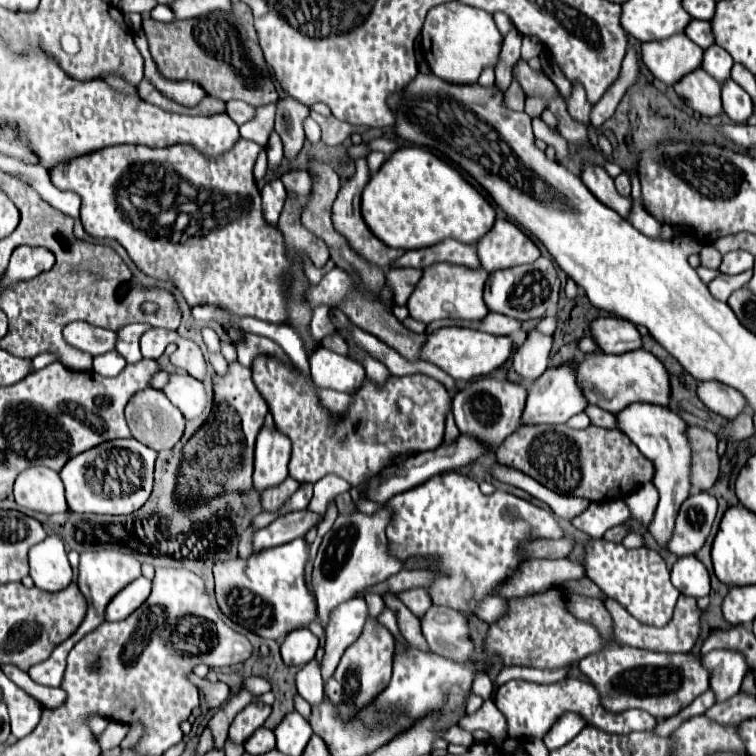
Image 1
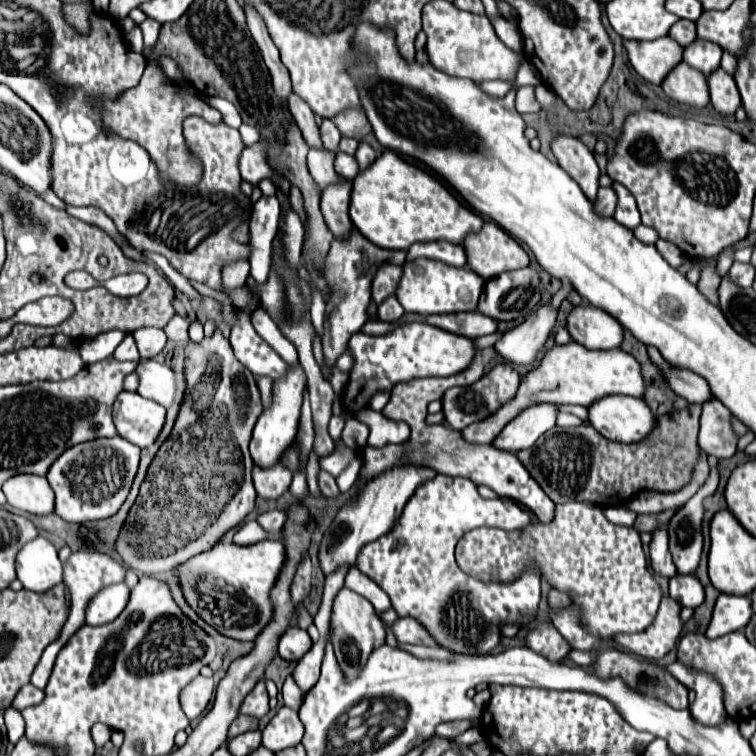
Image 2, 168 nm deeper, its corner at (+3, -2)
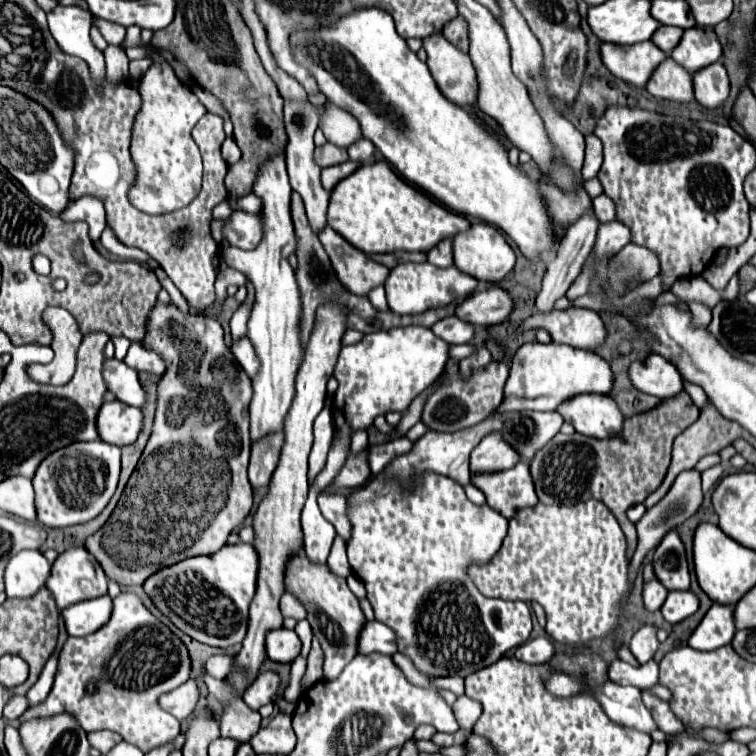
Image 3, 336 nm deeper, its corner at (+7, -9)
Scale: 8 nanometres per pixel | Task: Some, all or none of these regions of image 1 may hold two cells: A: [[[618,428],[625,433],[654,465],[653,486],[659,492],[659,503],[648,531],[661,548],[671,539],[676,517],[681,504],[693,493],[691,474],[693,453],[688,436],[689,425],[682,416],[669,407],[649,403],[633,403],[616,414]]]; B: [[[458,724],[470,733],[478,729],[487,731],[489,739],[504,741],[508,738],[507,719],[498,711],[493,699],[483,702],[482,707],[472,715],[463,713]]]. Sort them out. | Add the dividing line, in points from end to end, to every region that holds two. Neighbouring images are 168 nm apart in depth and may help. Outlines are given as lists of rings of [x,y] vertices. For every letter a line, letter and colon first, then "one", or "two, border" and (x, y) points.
A: one
B: one

